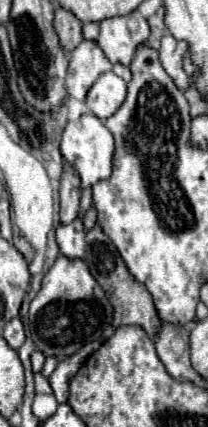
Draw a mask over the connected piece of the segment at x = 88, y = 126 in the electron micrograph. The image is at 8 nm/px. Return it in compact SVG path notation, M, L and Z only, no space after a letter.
M92 113L82 115L78 121L68 121L60 141L62 157L78 171L82 179L82 187L92 187L94 183L108 179L112 173L112 153L114 153L114 139L106 125Z

